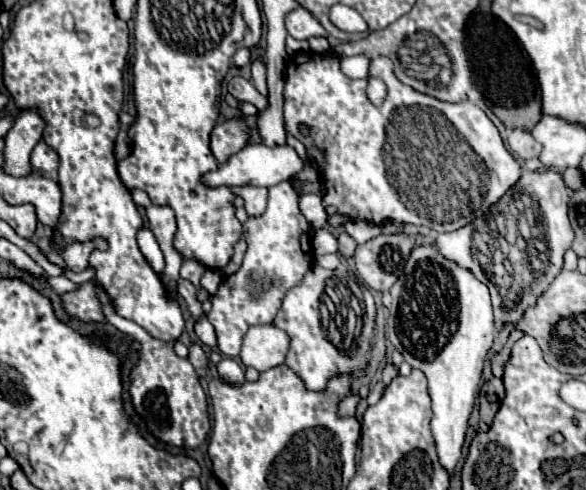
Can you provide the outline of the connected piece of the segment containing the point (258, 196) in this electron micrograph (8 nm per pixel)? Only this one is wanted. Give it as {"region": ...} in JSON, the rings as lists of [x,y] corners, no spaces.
{"region":[[[235,187],[231,191],[245,199],[245,209],[247,209],[247,213],[251,217],[259,217],[265,211],[267,189],[243,189],[243,187]]]}

